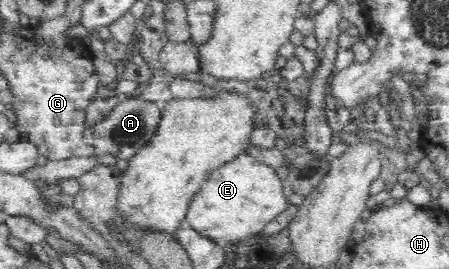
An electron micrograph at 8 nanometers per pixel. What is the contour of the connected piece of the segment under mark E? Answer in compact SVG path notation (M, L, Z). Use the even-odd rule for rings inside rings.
M243 152L208 173L205 185L201 185L189 202L185 220L199 235L224 245L258 234L286 208L283 183L275 170Z

